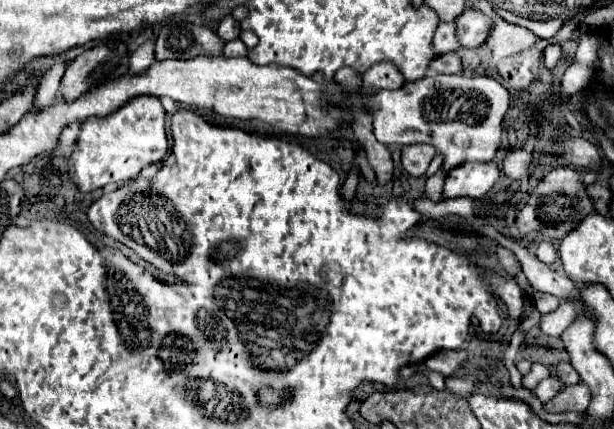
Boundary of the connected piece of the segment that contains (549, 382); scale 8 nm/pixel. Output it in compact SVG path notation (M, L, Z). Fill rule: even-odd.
M547 377L547 379L543 379L535 389L533 389L533 393L537 395L537 397L549 397L549 399L553 399L559 391L561 391L561 381L557 379L557 377Z

